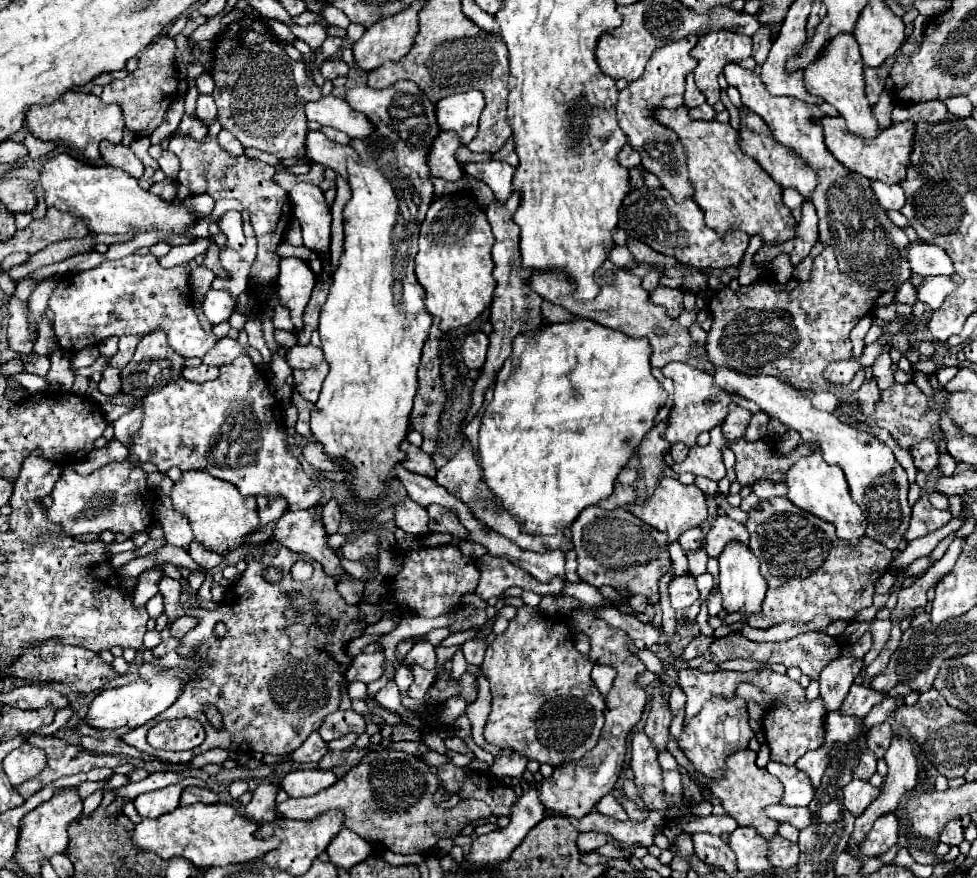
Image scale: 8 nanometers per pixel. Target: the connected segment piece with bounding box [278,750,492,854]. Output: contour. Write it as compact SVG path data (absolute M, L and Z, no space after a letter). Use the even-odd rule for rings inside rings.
M378 750L368 752L358 766L354 766L344 778L340 778L328 790L308 796L308 798L288 798L286 802L278 804L278 814L290 820L314 820L328 810L342 810L344 812L344 826L354 830L362 838L372 838L380 842L380 848L392 850L396 854L428 854L438 840L442 838L456 838L460 830L476 820L486 820L492 816L492 810L484 800L460 800L458 806L444 810L434 806L434 792L438 786L438 778L430 772L430 768L416 756L396 750Z

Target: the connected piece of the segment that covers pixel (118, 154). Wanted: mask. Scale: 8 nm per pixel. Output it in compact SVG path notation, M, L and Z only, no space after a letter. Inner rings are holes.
M102 142L102 144L100 144L100 152L102 152L102 158L104 158L104 162L106 162L108 166L126 170L130 176L136 176L136 178L142 176L144 166L142 166L142 162L134 156L134 152L132 152L128 146Z

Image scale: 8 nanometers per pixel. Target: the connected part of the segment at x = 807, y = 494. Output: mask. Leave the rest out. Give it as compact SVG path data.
M810 452L802 456L796 464L792 464L786 472L786 486L788 486L788 500L798 508L816 514L822 520L828 520L836 526L836 534L850 544L858 544L860 536L864 536L864 514L860 506L850 500L848 484L844 480L844 472L838 466L830 466L824 462L822 452Z

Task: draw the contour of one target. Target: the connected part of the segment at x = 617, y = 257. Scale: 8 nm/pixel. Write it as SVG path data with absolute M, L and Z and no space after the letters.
M614 246L608 258L610 258L616 266L620 266L620 268L626 268L628 264L636 262L636 260L634 260L634 256L630 256L630 250L628 250L626 246Z

